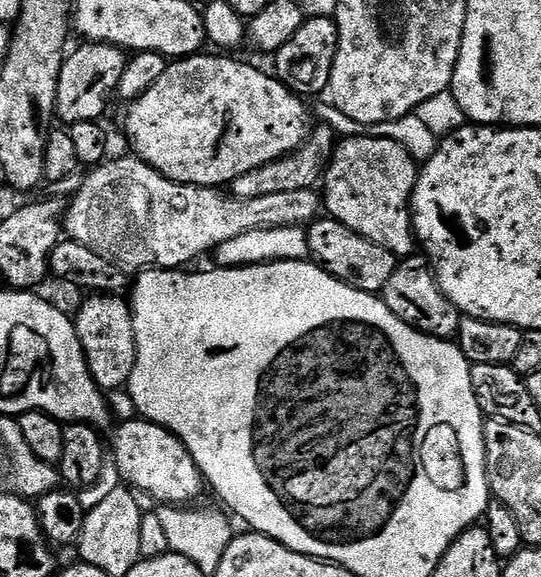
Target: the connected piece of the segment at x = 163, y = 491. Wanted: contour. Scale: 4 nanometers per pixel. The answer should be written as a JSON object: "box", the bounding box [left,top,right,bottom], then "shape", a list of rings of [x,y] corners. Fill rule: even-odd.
{"box":[111,419,203,507],"shape":[[[125,419],[120,424],[113,445],[111,441],[111,457],[121,472],[122,482],[173,507],[185,507],[196,502],[193,500],[200,495],[201,485],[203,489],[203,478],[185,444],[174,433],[162,425],[154,425],[152,421]]]}

